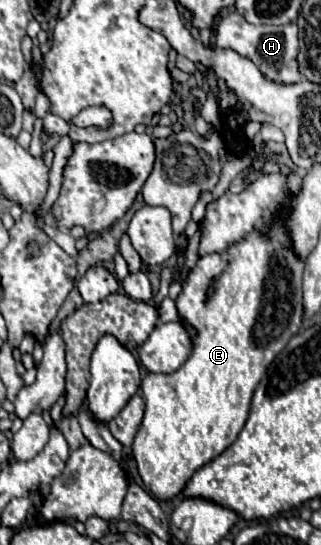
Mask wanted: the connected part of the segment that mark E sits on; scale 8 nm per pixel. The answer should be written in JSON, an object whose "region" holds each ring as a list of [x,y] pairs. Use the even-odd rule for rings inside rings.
{"region":[[[271,220],[267,228],[263,230],[255,230],[251,234],[247,234],[243,240],[239,240],[237,244],[229,246],[227,252],[223,254],[209,254],[209,256],[203,256],[199,258],[197,266],[189,272],[185,284],[183,284],[183,290],[179,294],[179,298],[175,300],[177,302],[177,308],[179,308],[179,314],[185,318],[187,324],[191,324],[193,328],[197,328],[197,336],[193,336],[193,354],[189,356],[189,360],[173,374],[146,374],[141,382],[141,390],[143,390],[143,398],[145,398],[145,418],[139,426],[139,432],[135,436],[135,442],[133,442],[133,448],[131,448],[131,454],[135,458],[135,464],[137,464],[137,472],[143,480],[143,484],[147,486],[147,490],[157,498],[157,500],[173,500],[177,494],[183,492],[185,484],[191,480],[191,476],[195,474],[195,470],[199,470],[201,466],[205,466],[209,460],[217,458],[225,448],[229,448],[229,444],[233,444],[233,440],[237,438],[237,434],[241,432],[241,428],[245,426],[245,420],[249,416],[249,408],[251,408],[251,398],[253,398],[253,392],[259,384],[259,380],[263,378],[265,370],[269,368],[269,364],[275,360],[275,356],[285,348],[285,344],[291,340],[291,336],[297,334],[299,326],[301,326],[301,320],[303,320],[303,292],[301,292],[301,276],[303,276],[303,260],[299,260],[295,254],[293,254],[293,248],[291,248],[291,240],[289,240],[289,234],[285,230],[285,226],[277,220]],[[209,282],[215,282],[215,292],[211,298],[207,298],[207,288],[209,288]]]}

